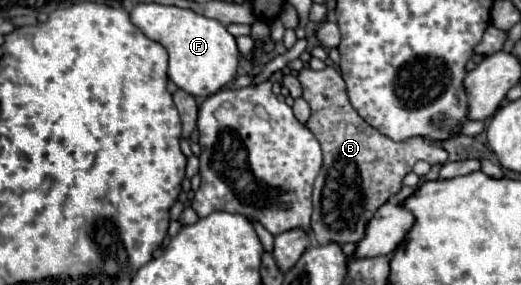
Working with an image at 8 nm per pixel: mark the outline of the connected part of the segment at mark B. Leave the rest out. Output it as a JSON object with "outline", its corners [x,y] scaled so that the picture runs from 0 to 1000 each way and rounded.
{"outline":[[[635,232],[624,246],[582,239],[574,281],[582,302],[582,344],[597,379],[589,449],[605,470],[620,526],[620,582],[601,653],[601,835],[616,863],[631,849],[689,849],[701,821],[701,786],[731,716],[770,667],[774,625],[793,596],[797,568],[816,561],[827,582],[850,575],[858,533],[804,477],[758,498],[724,463],[674,372],[662,288]]]}

